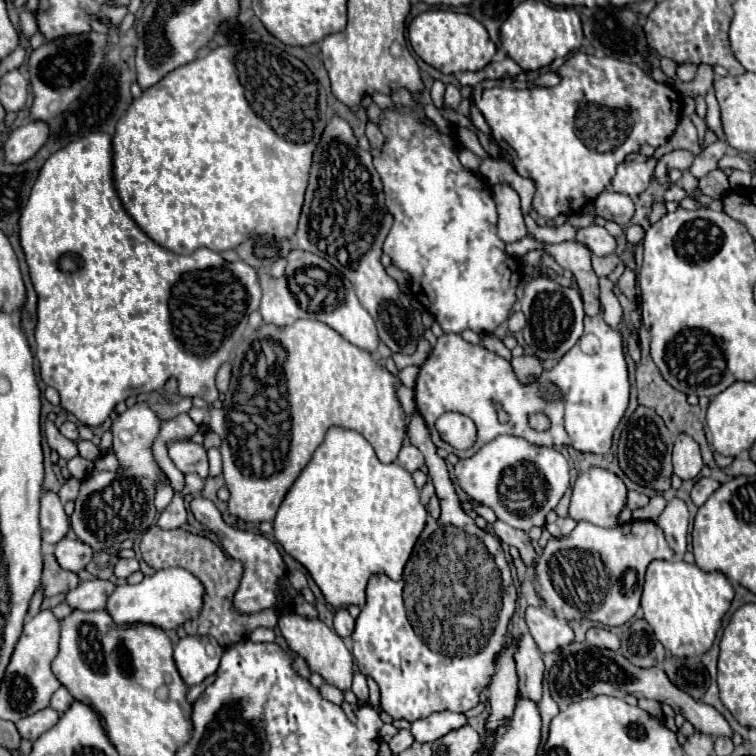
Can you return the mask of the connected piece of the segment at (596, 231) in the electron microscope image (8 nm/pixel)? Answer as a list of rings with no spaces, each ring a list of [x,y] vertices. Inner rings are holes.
[[[589,226],[589,228],[581,228],[577,232],[577,242],[585,244],[595,256],[607,256],[613,254],[617,248],[615,238],[603,228],[603,226]]]

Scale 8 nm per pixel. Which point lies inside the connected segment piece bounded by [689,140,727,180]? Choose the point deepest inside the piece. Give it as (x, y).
(706, 161)

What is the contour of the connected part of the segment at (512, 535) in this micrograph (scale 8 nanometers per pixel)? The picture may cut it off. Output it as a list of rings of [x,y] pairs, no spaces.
[[[497,520],[497,522],[493,524],[493,530],[495,530],[495,534],[499,536],[501,542],[505,542],[505,544],[509,544],[509,546],[515,546],[515,548],[521,552],[521,560],[525,562],[527,568],[535,564],[535,550],[533,550],[533,546],[531,546],[531,542],[529,542],[527,532],[517,530],[517,528],[511,528],[509,524],[505,524],[505,522],[501,522],[501,520]]]

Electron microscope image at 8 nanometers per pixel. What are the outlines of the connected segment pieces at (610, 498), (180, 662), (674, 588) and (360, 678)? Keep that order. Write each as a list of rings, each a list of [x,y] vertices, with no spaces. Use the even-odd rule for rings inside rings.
[[[593,466],[587,472],[581,472],[573,484],[569,516],[577,522],[585,520],[585,522],[591,522],[601,528],[613,528],[613,526],[617,526],[617,514],[625,508],[625,500],[627,500],[627,488],[625,488],[623,480],[605,468]]]
[[[185,636],[175,646],[175,664],[187,686],[201,684],[219,668],[223,648],[209,636]]]
[[[653,560],[647,568],[641,608],[657,640],[677,658],[705,654],[721,628],[721,618],[733,600],[733,586],[723,572],[705,572],[683,560]]]
[[[357,672],[353,676],[353,692],[359,700],[367,700],[369,698],[369,690],[367,690],[367,682],[365,682],[365,676],[361,672]]]

